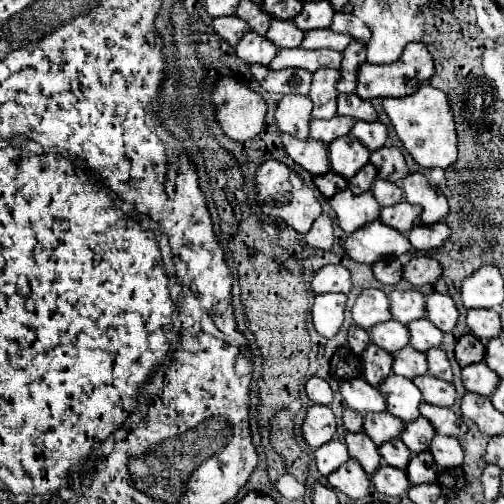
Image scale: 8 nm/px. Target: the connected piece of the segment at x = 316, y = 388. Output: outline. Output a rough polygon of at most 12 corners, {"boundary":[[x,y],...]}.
{"boundary":[[317,376],[305,384],[305,394],[315,404],[331,404],[333,390]]}

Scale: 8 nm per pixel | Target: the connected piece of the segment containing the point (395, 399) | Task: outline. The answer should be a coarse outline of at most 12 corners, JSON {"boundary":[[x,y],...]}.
{"boundary":[[391,374],[377,388],[403,422],[419,416],[421,392]]}

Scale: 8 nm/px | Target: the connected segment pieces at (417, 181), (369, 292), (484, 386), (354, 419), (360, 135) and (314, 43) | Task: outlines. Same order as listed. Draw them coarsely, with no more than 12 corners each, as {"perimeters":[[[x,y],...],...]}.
{"perimeters":[[[423,174],[401,180],[409,204],[419,204],[423,224],[435,224],[449,212],[447,198]],[[367,288],[353,304],[355,324],[369,330],[391,320],[383,290]],[[485,362],[465,366],[461,380],[469,392],[491,396],[499,376]],[[343,410],[343,426],[349,432],[361,432],[363,414]],[[355,122],[351,134],[373,152],[389,134],[381,122]],[[325,30],[305,34],[301,48],[343,52],[351,36]]]}

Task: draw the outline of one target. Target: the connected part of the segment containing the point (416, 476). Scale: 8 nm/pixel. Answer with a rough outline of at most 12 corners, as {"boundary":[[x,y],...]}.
{"boundary":[[431,452],[413,454],[407,468],[411,484],[435,482]]}

